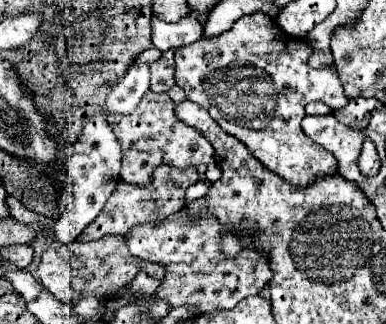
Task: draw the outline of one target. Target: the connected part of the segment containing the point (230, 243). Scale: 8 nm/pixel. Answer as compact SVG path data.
M226 233L224 241L222 241L222 247L224 247L224 253L226 255L238 255L238 249L240 249L240 243L238 243L238 235L230 235Z

